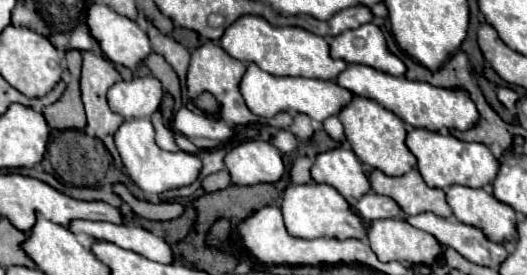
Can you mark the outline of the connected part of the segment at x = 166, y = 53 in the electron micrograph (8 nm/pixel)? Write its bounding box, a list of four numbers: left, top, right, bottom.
[148,25,190,81]

